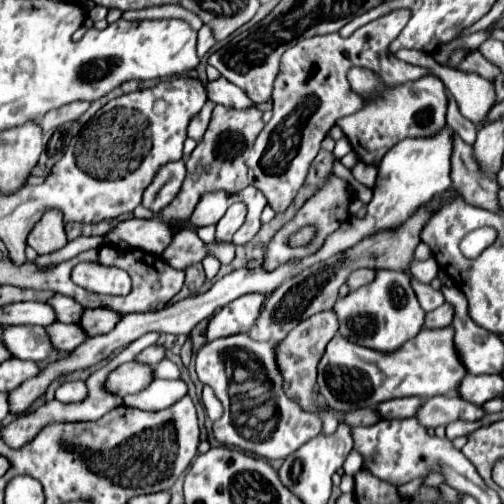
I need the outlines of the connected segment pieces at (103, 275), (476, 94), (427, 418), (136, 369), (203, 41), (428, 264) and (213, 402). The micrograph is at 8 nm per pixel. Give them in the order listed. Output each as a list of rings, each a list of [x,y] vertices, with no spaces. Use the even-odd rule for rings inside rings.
[[[80,262],[72,270],[72,280],[86,290],[110,296],[124,296],[130,292],[130,276],[124,270],[98,262]]]
[[[440,64],[434,68],[434,74],[446,84],[448,92],[456,98],[458,108],[464,118],[482,126],[488,118],[488,112],[496,104],[494,82],[462,70],[444,70]]]
[[[458,394],[428,398],[416,414],[418,422],[424,424],[426,428],[436,428],[440,424],[448,426],[454,420],[478,422],[484,416],[486,416],[486,412],[482,406],[472,404],[468,400],[462,400],[462,396],[458,396]]]
[[[132,360],[132,362],[126,362],[126,364],[118,366],[108,376],[106,386],[108,386],[110,392],[118,392],[118,396],[126,396],[126,394],[142,392],[144,388],[150,386],[152,380],[154,380],[152,366]]]
[[[202,26],[200,32],[198,32],[198,56],[202,58],[214,44],[216,44],[216,38],[214,38],[212,28],[210,26]]]
[[[428,258],[428,260],[424,260],[424,262],[414,260],[414,268],[410,268],[410,272],[412,272],[412,276],[414,276],[418,282],[430,284],[430,282],[438,276],[440,268],[438,268],[438,262],[436,262],[434,258]]]
[[[204,386],[204,390],[202,390],[202,400],[204,400],[204,406],[206,406],[206,412],[208,412],[210,420],[216,422],[222,416],[224,408],[222,408],[220,400],[214,396],[214,392],[208,386]]]

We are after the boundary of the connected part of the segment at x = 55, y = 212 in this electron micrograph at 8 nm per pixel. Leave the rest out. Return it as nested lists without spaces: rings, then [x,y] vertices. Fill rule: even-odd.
[[[48,208],[40,222],[34,224],[30,232],[30,246],[38,254],[48,254],[52,250],[58,250],[66,244],[66,232],[64,232],[64,218],[58,208]]]

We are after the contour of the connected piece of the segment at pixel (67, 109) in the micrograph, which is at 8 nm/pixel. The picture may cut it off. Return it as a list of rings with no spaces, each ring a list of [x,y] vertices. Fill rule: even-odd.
[[[72,102],[66,106],[54,108],[40,120],[40,126],[42,126],[42,130],[50,130],[50,128],[60,126],[64,122],[72,122],[72,120],[80,118],[88,108],[90,108],[90,102]]]

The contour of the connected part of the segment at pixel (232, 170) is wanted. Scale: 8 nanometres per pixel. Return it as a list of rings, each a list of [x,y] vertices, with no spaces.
[[[216,104],[212,112],[210,126],[202,138],[202,142],[194,148],[190,158],[186,160],[186,178],[184,184],[178,192],[178,196],[160,212],[160,216],[178,226],[178,220],[190,218],[194,212],[194,206],[200,202],[200,198],[208,192],[228,192],[228,194],[238,194],[242,188],[246,188],[248,174],[246,174],[246,152],[250,150],[250,144],[254,142],[254,136],[264,128],[262,122],[262,110],[256,106],[250,108],[226,108]]]

